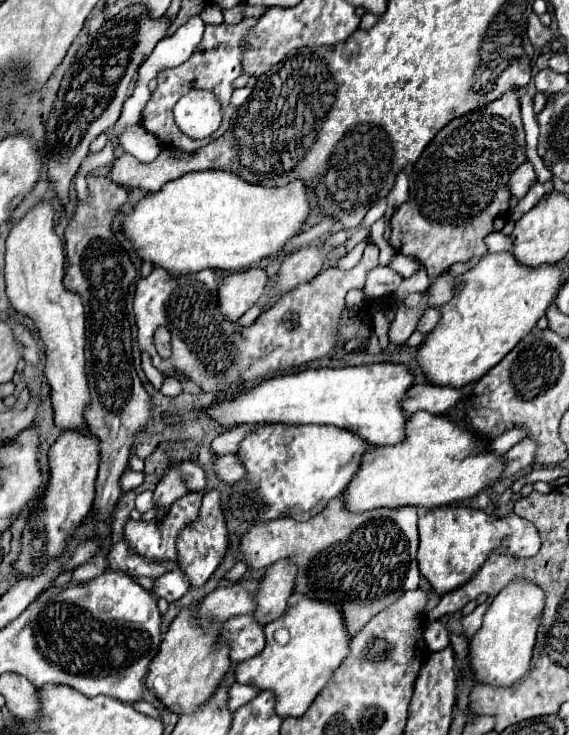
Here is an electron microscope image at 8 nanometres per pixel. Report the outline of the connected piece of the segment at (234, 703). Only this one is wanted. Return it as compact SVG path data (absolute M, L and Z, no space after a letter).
M234 683L228 691L228 709L230 711L236 711L238 707L246 705L250 699L254 699L258 695L256 687L252 685L240 685L240 683Z

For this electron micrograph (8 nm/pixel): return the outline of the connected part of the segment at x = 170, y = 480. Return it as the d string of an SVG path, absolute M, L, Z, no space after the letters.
M170 465L154 491L154 507L158 509L156 521L162 521L168 515L168 509L172 507L172 503L186 493L188 493L188 489L186 489L180 473L176 471L176 465Z

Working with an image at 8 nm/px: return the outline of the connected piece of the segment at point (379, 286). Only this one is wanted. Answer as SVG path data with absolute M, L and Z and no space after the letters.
M374 267L368 277L366 277L366 283L364 283L364 293L366 297L384 297L384 295L390 295L398 289L402 277L398 273L394 273L392 269L388 267Z

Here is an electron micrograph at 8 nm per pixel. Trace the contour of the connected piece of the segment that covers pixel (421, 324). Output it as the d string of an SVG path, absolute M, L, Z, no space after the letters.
M432 307L432 309L426 309L424 313L422 313L422 317L420 317L420 321L418 321L418 331L420 333L430 333L436 325L438 325L438 321L440 321L440 311L436 309L436 307Z

